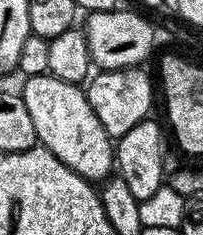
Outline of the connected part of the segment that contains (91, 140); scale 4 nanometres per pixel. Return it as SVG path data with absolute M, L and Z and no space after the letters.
M49 75L28 77L21 83L24 107L28 107L28 115L32 115L40 144L84 180L91 183L106 181L116 165L116 149L100 119L96 119L96 111L92 111L92 103L88 103L85 88Z

